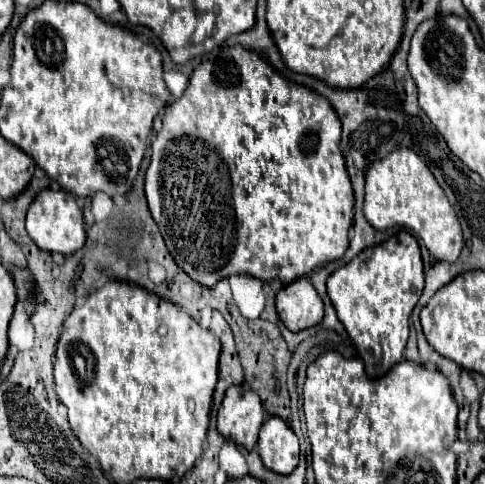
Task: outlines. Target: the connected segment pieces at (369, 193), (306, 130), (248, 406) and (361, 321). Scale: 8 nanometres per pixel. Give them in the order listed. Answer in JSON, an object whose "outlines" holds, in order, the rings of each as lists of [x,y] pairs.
{"outlines":[[[[396,149],[370,165],[366,171],[364,217],[378,231],[400,225],[416,233],[428,247],[430,255],[438,261],[456,261],[464,245],[460,221],[452,205],[428,165],[412,149]]],[[[236,45],[230,47],[226,53],[206,55],[202,63],[194,69],[184,95],[180,99],[174,99],[166,107],[166,113],[162,117],[162,129],[156,133],[156,139],[152,141],[152,161],[146,171],[146,199],[170,255],[184,269],[184,273],[194,281],[198,281],[200,285],[212,287],[220,279],[242,273],[252,275],[260,281],[272,281],[274,277],[278,277],[282,283],[290,283],[298,277],[304,277],[322,263],[340,259],[348,249],[348,231],[352,225],[354,195],[352,195],[352,183],[346,173],[344,155],[340,149],[340,119],[334,113],[330,101],[326,101],[326,97],[314,93],[304,85],[296,85],[285,79],[256,51]]],[[[244,385],[228,387],[218,409],[218,431],[244,449],[254,449],[264,421],[260,397]]],[[[400,231],[388,241],[360,251],[348,265],[328,277],[328,297],[366,363],[368,377],[382,377],[398,361],[408,341],[408,317],[424,289],[418,241]]]]}

